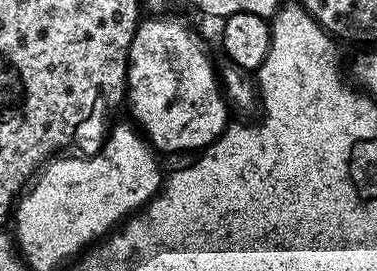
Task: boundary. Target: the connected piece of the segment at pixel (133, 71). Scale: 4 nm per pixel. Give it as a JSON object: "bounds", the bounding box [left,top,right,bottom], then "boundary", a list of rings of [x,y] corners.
{"bounds":[125,17,229,152],"boundary":[[[167,17],[147,18],[136,27],[135,36],[129,45],[125,103],[126,106],[131,106],[130,118],[156,152],[198,152],[215,142],[229,125],[229,108],[217,78],[216,64],[211,64],[211,59],[203,48],[202,37],[197,32],[190,31],[181,20],[163,19]]]}

